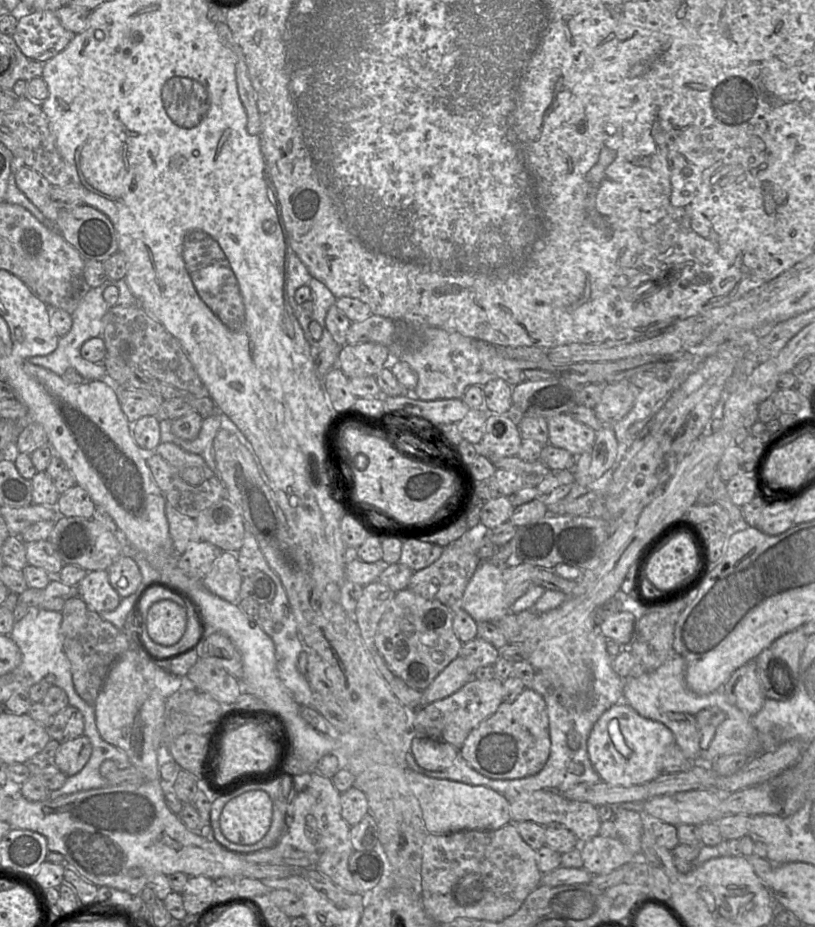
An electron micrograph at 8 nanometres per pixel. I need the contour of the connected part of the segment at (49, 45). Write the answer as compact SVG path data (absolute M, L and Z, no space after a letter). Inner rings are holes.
M37 10L20 13L12 38L25 56L36 61L46 62L64 50L74 35L61 24L55 12Z

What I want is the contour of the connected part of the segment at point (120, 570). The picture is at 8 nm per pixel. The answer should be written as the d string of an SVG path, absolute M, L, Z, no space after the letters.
M121 555L107 570L109 582L122 597L135 595L139 599L155 581L150 579L142 583L142 575L136 560L129 555Z

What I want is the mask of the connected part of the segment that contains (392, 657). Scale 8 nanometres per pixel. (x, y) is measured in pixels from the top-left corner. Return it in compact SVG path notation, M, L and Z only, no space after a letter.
M408 588L396 591L379 621L374 646L394 676L411 688L424 689L459 656L463 643L453 630L454 615L453 609L438 600L425 598Z

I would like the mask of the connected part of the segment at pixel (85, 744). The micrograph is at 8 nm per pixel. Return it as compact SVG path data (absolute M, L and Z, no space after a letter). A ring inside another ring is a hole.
M82 735L60 743L53 765L67 776L72 776L84 768L90 759L91 753L92 744L89 738Z

